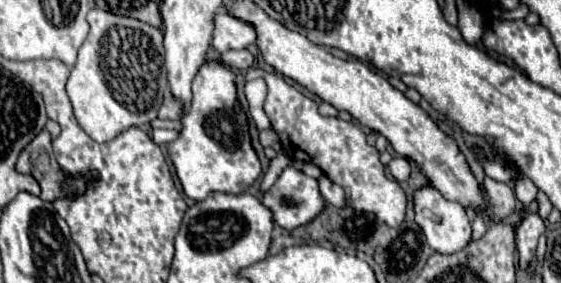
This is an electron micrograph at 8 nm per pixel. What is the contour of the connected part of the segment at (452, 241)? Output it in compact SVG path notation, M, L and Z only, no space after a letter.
M421 187L413 193L413 209L415 209L415 223L423 229L427 243L437 253L457 253L471 241L471 225L465 215L465 209L453 201L447 201L433 187Z

